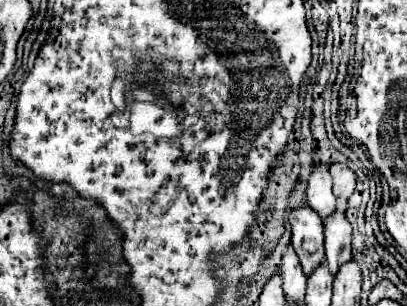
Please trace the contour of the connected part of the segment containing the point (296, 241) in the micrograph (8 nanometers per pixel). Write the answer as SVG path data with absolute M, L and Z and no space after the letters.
M300 204L290 212L292 244L306 274L324 260L324 222L308 204Z

